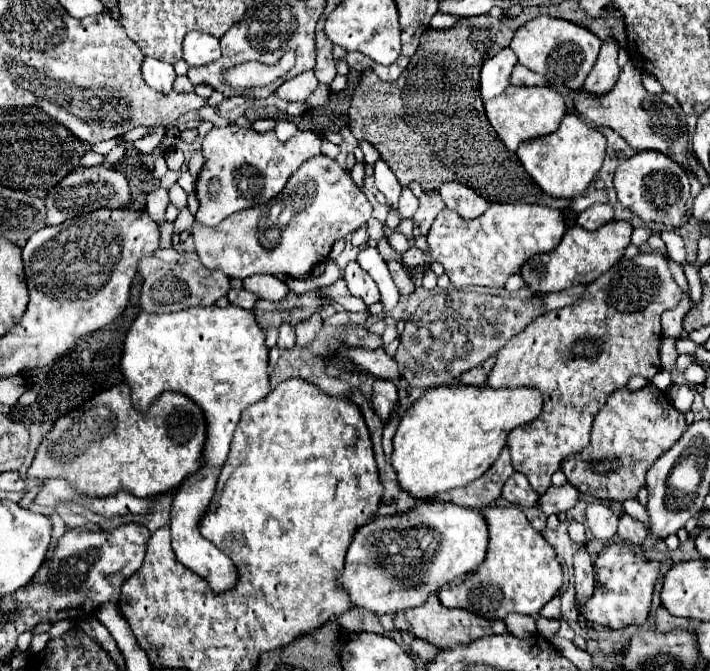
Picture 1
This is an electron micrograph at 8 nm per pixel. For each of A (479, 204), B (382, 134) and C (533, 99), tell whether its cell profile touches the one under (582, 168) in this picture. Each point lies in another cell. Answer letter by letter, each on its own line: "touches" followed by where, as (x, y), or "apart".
A: apart
B: touches (536, 182)
C: touches (543, 135)

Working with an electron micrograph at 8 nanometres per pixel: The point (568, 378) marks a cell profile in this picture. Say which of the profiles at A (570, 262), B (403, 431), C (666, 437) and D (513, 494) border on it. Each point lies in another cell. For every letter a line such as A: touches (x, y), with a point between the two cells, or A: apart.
A: touches (605, 271)
B: touches (517, 387)
C: touches (591, 427)
D: touches (529, 482)

